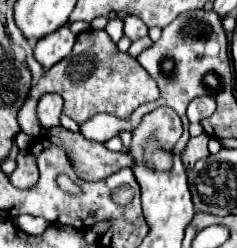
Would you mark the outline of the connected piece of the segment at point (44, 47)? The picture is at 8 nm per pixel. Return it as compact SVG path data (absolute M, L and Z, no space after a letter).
M62 26L52 36L44 36L34 46L34 58L42 64L44 70L52 68L56 62L66 58L72 52L76 36L70 32L68 26Z

